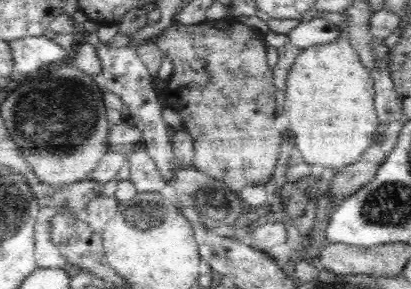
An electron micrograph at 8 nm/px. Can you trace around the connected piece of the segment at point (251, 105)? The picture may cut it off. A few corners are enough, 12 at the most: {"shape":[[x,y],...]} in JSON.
{"shape":[[232,18],[157,39],[192,167],[238,192],[283,143],[263,30]]}

